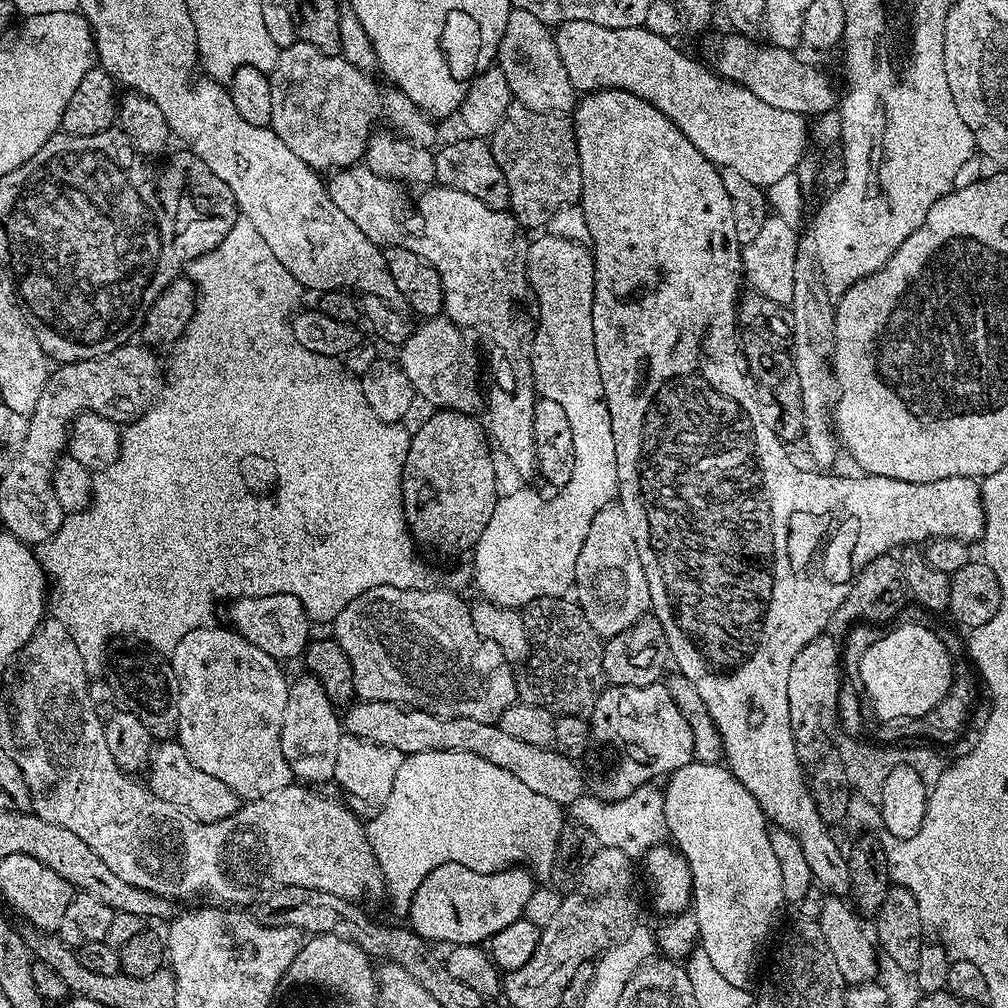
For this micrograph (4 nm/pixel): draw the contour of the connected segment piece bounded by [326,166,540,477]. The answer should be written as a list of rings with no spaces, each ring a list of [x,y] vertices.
[[[353,166],[351,168],[341,168],[333,171],[327,177],[328,193],[330,198],[334,198],[334,204],[338,206],[338,210],[342,210],[342,214],[346,214],[346,218],[350,218],[350,222],[354,222],[354,226],[358,226],[358,230],[362,230],[362,234],[366,234],[366,238],[370,238],[370,242],[381,246],[391,246],[393,248],[405,248],[406,250],[414,250],[414,254],[418,254],[418,258],[425,260],[431,268],[438,270],[438,278],[442,278],[442,290],[444,291],[444,312],[447,317],[463,330],[471,330],[480,335],[480,340],[484,343],[482,346],[483,355],[486,357],[486,364],[492,367],[492,380],[496,383],[496,388],[486,392],[486,431],[490,437],[491,443],[498,449],[502,455],[508,459],[508,464],[520,476],[536,476],[538,469],[536,466],[536,451],[534,450],[534,406],[538,399],[536,391],[536,383],[532,377],[532,343],[536,337],[536,326],[540,318],[540,307],[536,301],[536,291],[532,288],[532,283],[528,281],[528,245],[530,243],[525,229],[520,227],[520,223],[516,221],[511,211],[491,208],[486,206],[486,202],[478,202],[478,198],[473,198],[470,194],[462,194],[462,190],[454,190],[443,186],[428,186],[423,189],[424,192],[416,200],[416,205],[412,209],[404,208],[404,192],[405,189],[396,181],[390,178],[382,178],[378,174],[374,174],[374,170],[367,166]]]

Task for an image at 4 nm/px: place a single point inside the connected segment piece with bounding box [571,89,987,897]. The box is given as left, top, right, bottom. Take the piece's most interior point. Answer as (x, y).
(749, 557)

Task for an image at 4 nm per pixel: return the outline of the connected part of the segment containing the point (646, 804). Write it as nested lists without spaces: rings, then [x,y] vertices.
[[[655,783],[643,784],[641,788],[634,790],[634,794],[611,802],[605,802],[597,799],[594,795],[585,794],[578,797],[573,804],[567,805],[566,812],[575,823],[586,826],[586,830],[591,830],[594,838],[598,838],[598,842],[603,847],[622,850],[622,854],[640,858],[644,855],[640,848],[645,852],[647,849],[644,844],[640,844],[640,840],[636,840],[636,844],[632,844],[632,836],[644,836],[644,832],[648,832],[648,836],[644,836],[644,840],[648,840],[651,848],[655,844],[661,843],[660,804],[664,801],[664,794],[659,787],[656,787]]]

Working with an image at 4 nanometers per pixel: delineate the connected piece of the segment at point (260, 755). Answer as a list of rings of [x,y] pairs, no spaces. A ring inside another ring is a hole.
[[[216,627],[193,628],[186,634],[186,638],[182,638],[182,642],[178,642],[176,649],[170,653],[172,670],[176,673],[176,697],[178,698],[178,722],[176,723],[175,739],[182,746],[182,750],[186,750],[190,762],[194,762],[194,766],[198,766],[198,770],[218,778],[218,782],[226,782],[226,786],[230,786],[230,790],[234,790],[234,794],[238,794],[245,801],[262,800],[266,796],[276,795],[278,790],[282,790],[288,784],[293,783],[294,780],[292,768],[282,752],[282,722],[287,706],[290,680],[284,677],[284,672],[280,669],[283,667],[273,656],[266,654],[266,650],[254,646],[254,642],[246,642],[246,638],[239,636],[231,627]]]

